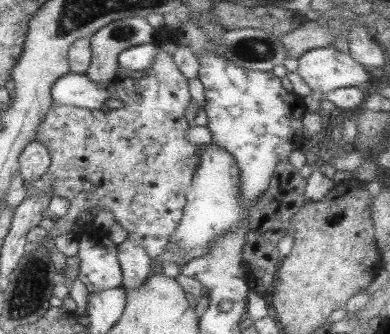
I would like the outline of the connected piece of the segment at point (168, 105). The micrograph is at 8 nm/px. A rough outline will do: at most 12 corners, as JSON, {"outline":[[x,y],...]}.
{"outline":[[161,50],[107,84],[121,108],[52,102],[35,139],[66,214],[108,210],[156,259],[201,147],[187,78]]}

